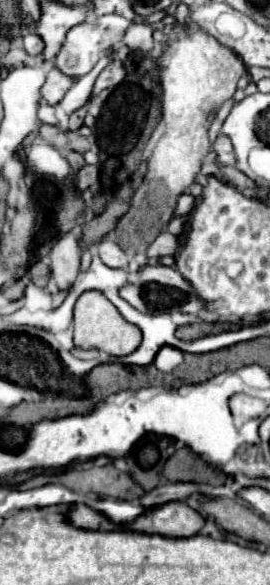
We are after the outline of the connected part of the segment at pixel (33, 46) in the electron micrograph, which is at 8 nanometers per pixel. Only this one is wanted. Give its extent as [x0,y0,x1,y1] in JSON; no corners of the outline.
[24,33,44,55]

